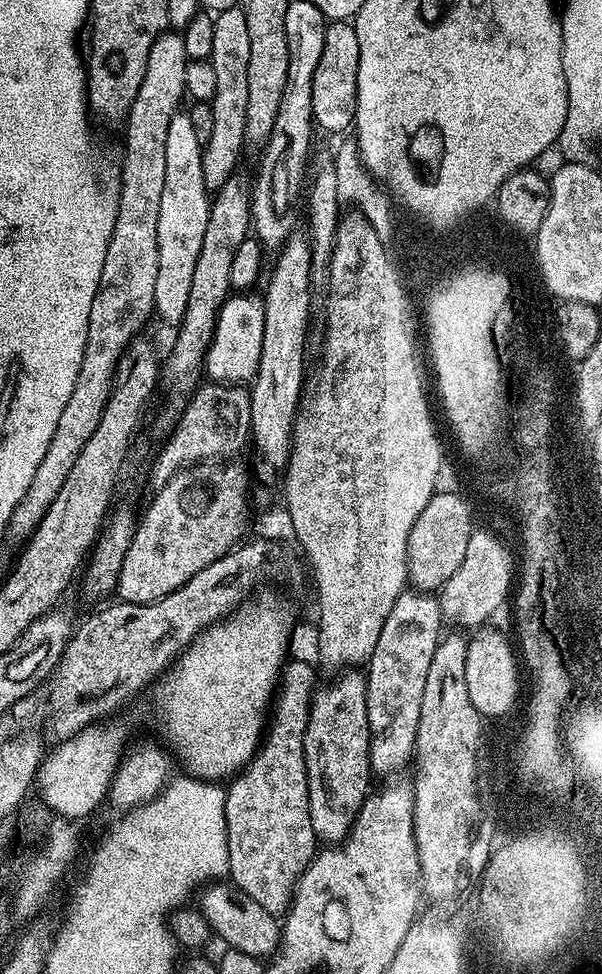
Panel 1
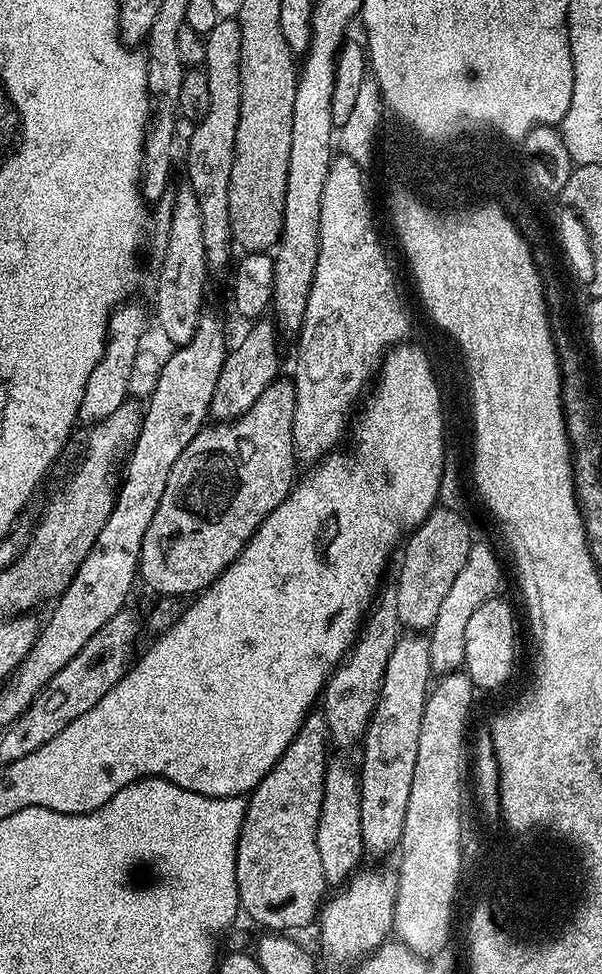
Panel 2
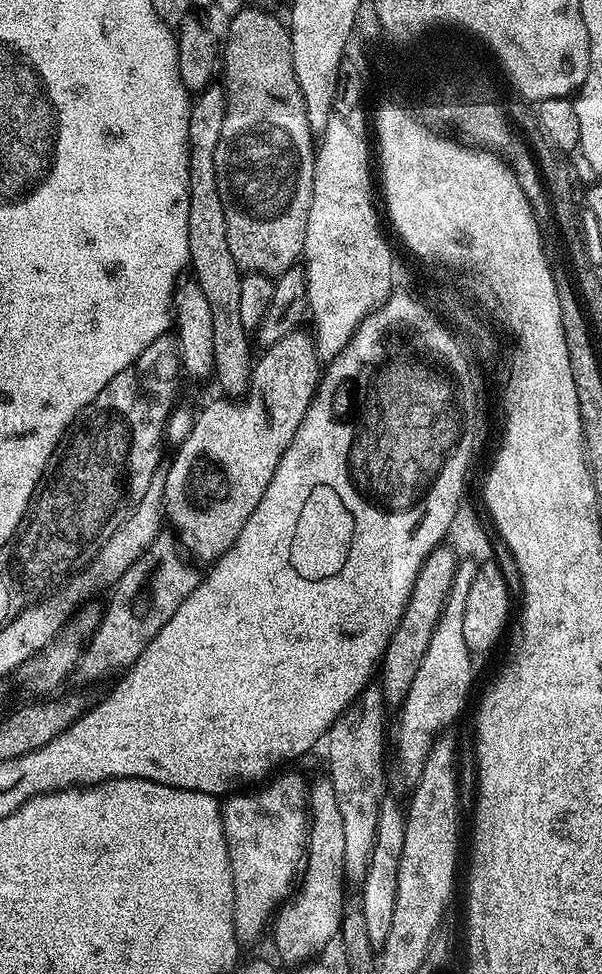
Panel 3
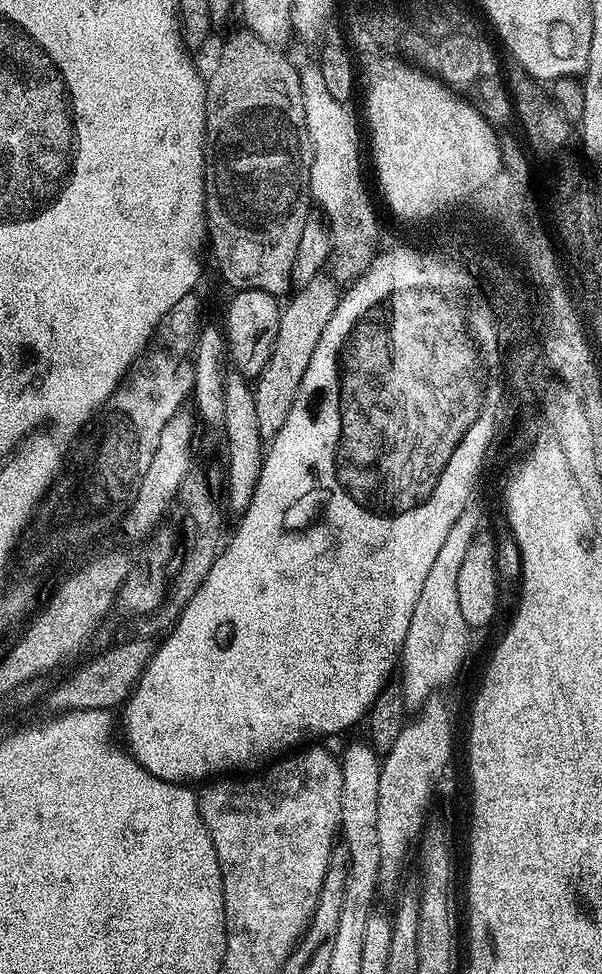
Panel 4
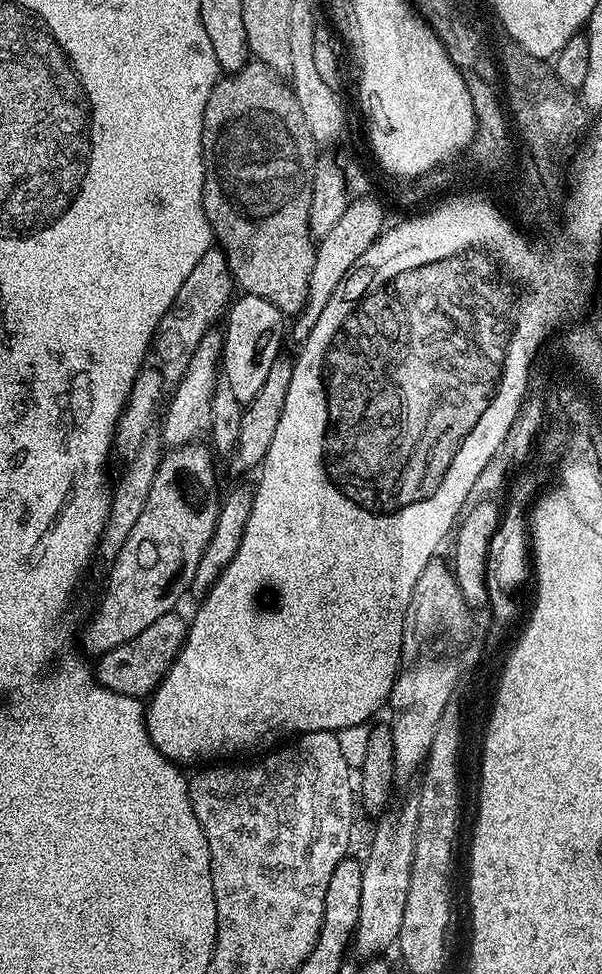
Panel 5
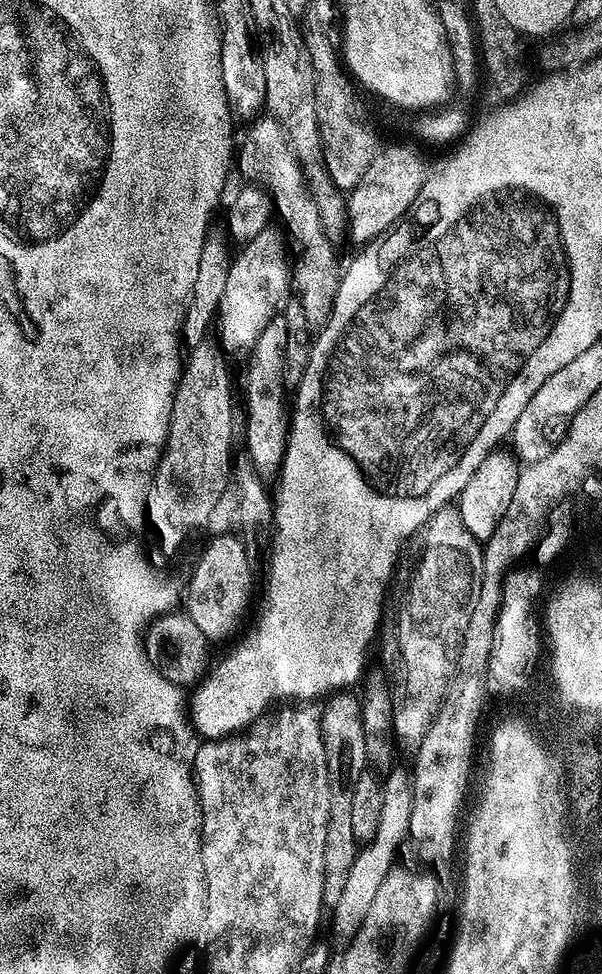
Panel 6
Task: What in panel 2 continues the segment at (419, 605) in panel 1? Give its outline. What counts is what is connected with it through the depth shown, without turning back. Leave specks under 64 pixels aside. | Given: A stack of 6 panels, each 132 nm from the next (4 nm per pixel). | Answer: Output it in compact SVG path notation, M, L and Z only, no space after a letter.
M404 634L397 639L378 702L368 717L368 729L362 737L364 761L358 767L361 796L361 838L370 857L388 856L400 847L406 822L406 806L410 802L410 785L414 782L414 762L418 762L418 734L422 726L424 703L428 701L431 668L428 637Z

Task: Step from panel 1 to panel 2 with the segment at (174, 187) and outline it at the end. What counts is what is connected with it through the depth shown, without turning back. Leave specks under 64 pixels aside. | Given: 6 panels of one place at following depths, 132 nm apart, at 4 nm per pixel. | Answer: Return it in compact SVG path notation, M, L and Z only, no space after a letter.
M190 186L183 187L177 190L176 201L172 204L172 217L168 220L168 241L164 244L164 261L160 264L160 277L156 280L156 320L172 346L185 344L190 338L194 338L194 330L198 330L198 322L203 311L201 308L204 302L204 283L207 282L208 276L210 277L202 246L198 200L194 198L194 190Z

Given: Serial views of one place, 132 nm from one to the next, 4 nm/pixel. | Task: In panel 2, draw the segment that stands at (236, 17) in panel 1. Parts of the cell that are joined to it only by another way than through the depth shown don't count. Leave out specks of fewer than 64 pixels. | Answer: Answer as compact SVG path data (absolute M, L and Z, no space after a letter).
M221 18L214 30L203 37L205 60L202 65L210 82L210 106L195 125L188 140L188 180L198 200L198 214L202 224L201 238L209 269L220 272L233 259L232 227L230 226L230 166L234 160L234 134L238 132L240 102L240 22L236 18Z

